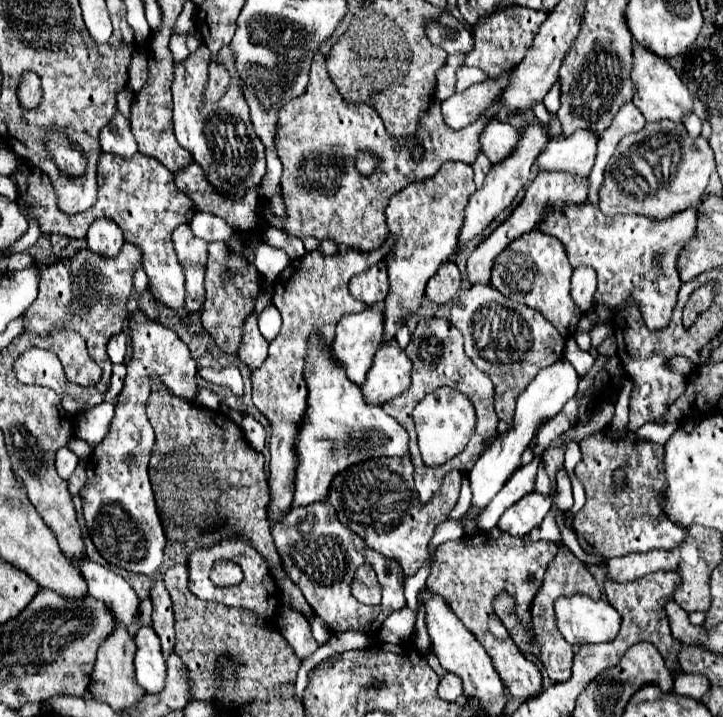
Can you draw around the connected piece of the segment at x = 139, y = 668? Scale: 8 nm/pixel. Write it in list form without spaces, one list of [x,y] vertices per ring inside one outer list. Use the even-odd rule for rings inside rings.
[[[149,626],[141,628],[135,634],[135,644],[135,674],[139,686],[145,688],[145,692],[161,692],[165,688],[167,666],[155,630]]]

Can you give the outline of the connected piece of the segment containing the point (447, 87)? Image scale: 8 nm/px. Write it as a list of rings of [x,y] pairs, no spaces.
[[[443,66],[435,74],[437,86],[435,86],[435,98],[445,100],[445,94],[455,94],[455,68]]]

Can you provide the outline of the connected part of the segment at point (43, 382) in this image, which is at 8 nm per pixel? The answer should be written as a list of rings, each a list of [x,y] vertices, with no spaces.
[[[27,350],[17,358],[13,370],[19,382],[53,388],[59,396],[67,396],[69,386],[73,386],[63,378],[61,362],[55,356],[51,358],[49,350]]]

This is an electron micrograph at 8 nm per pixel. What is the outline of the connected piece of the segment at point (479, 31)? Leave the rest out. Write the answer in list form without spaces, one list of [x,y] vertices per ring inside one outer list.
[[[507,6],[499,8],[493,14],[479,18],[477,24],[471,26],[473,34],[473,50],[465,54],[465,66],[477,66],[481,68],[489,78],[499,78],[505,70],[517,66],[521,58],[525,56],[525,50],[529,50],[529,42],[533,42],[539,26],[545,22],[547,14],[521,8],[521,6]]]

